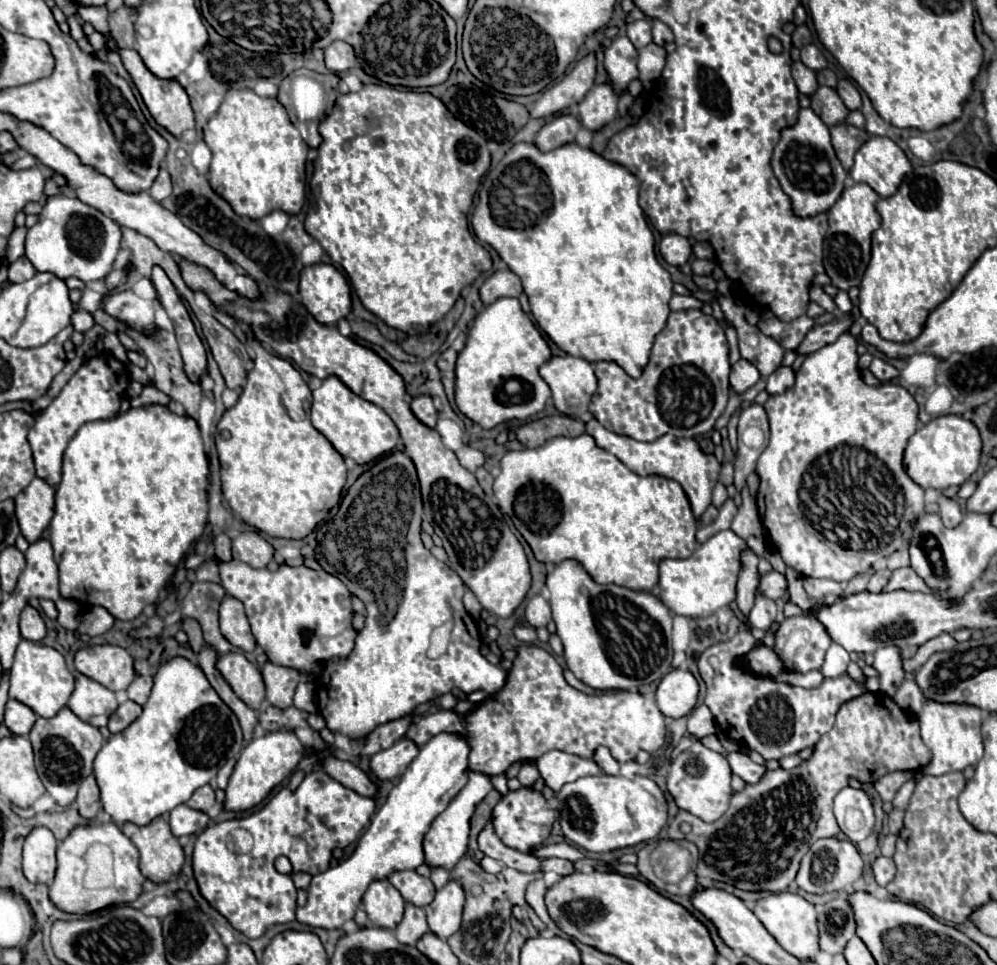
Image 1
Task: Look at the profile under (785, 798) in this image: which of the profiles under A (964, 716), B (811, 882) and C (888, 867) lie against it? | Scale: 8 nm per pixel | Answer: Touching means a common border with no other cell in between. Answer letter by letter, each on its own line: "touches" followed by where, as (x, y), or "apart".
A: touches (924, 743)
B: touches (809, 848)
C: apart

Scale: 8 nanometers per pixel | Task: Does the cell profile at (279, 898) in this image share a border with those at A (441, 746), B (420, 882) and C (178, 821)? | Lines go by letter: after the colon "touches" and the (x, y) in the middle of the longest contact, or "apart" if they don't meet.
A: touches (370, 819)
B: apart
C: touches (204, 829)

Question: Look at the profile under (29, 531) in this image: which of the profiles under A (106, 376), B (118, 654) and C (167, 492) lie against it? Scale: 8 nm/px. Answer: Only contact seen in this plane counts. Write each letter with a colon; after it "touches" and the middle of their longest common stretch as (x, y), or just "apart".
A: touches (46, 481)
B: apart
C: touches (53, 510)

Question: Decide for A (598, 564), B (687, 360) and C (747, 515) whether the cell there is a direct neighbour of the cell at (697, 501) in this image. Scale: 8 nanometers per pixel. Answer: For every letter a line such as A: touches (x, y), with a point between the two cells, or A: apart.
A: touches (644, 475)
B: touches (641, 440)
C: apart

